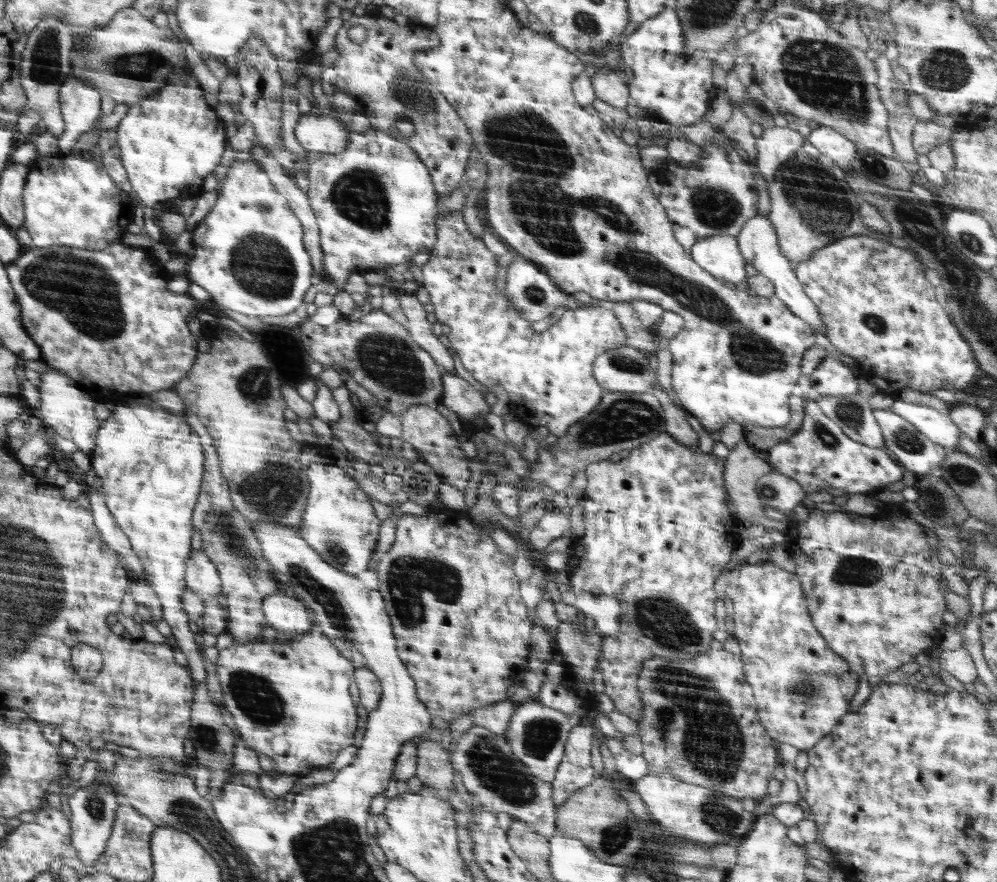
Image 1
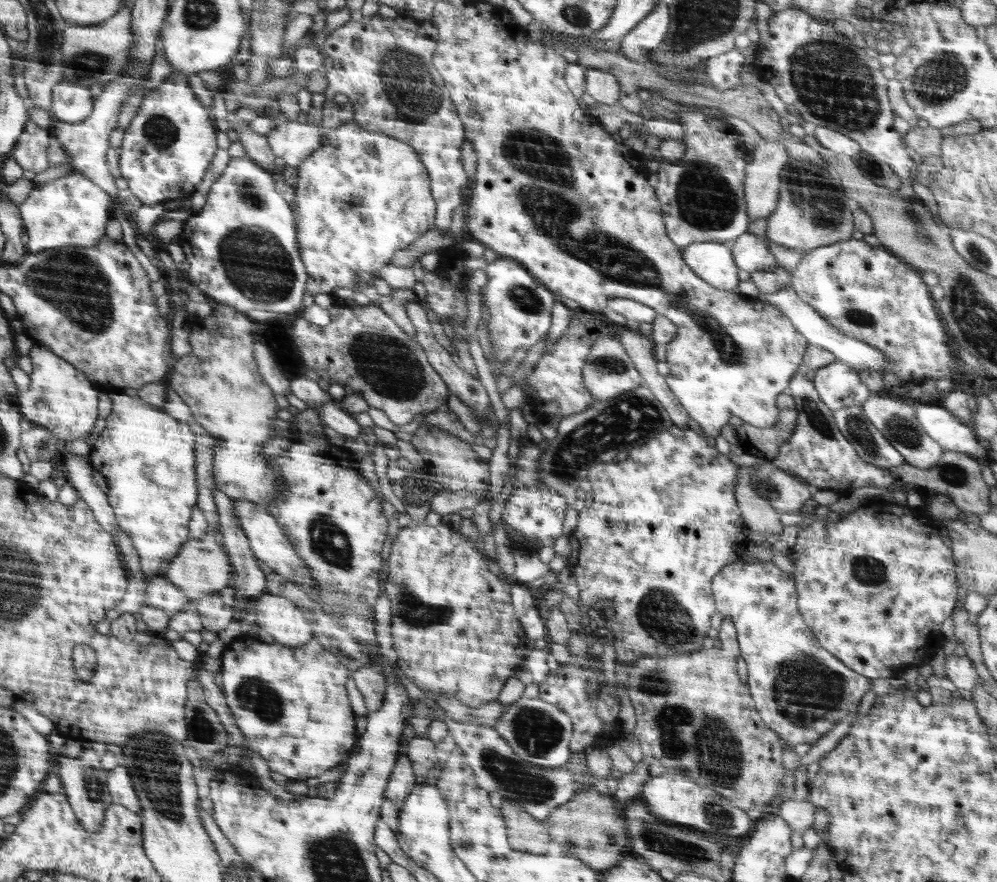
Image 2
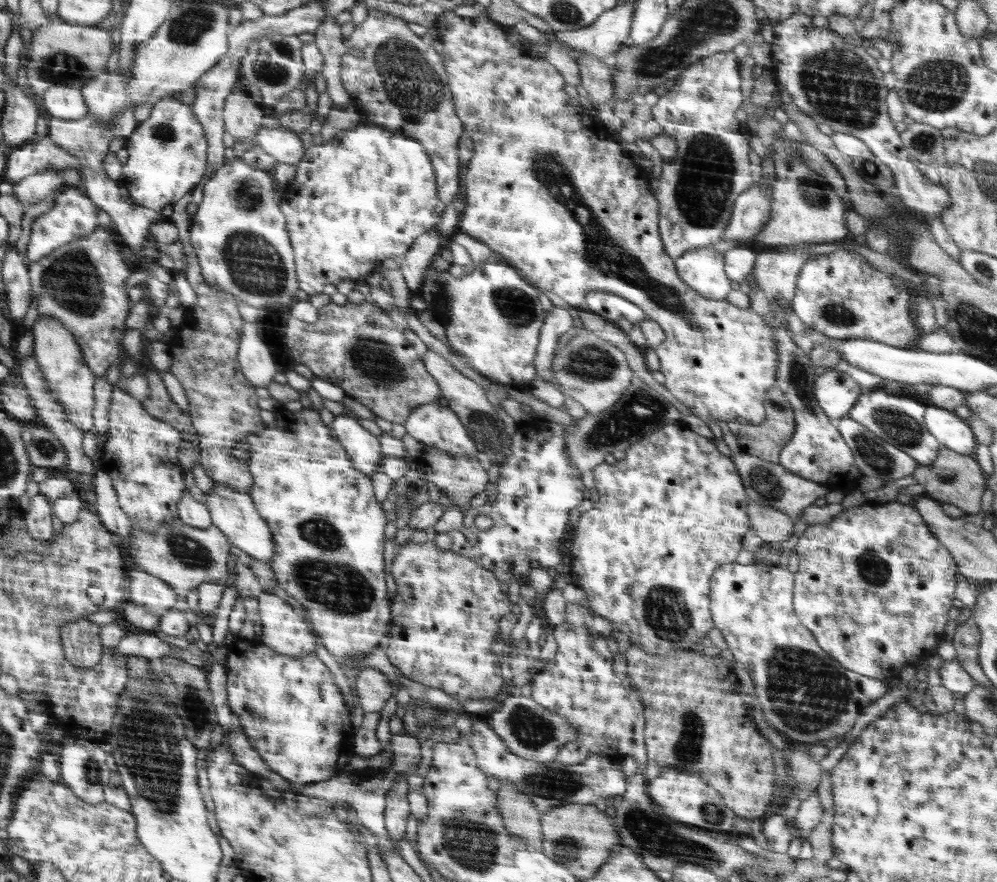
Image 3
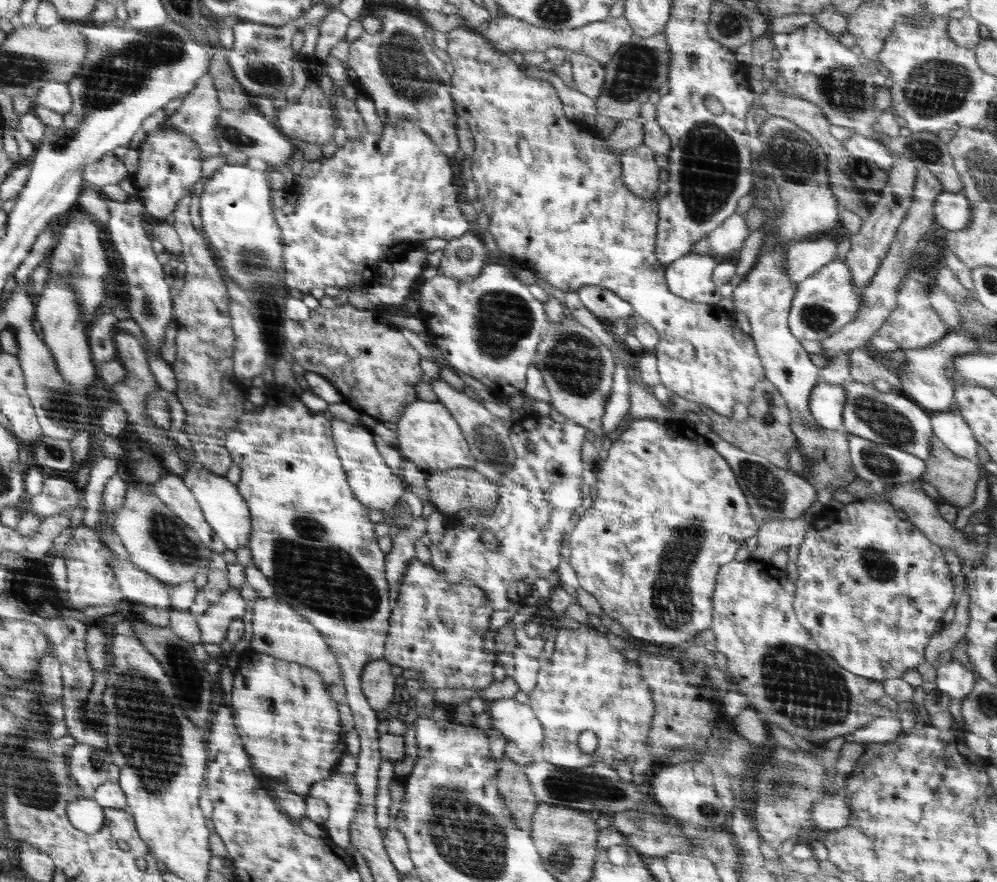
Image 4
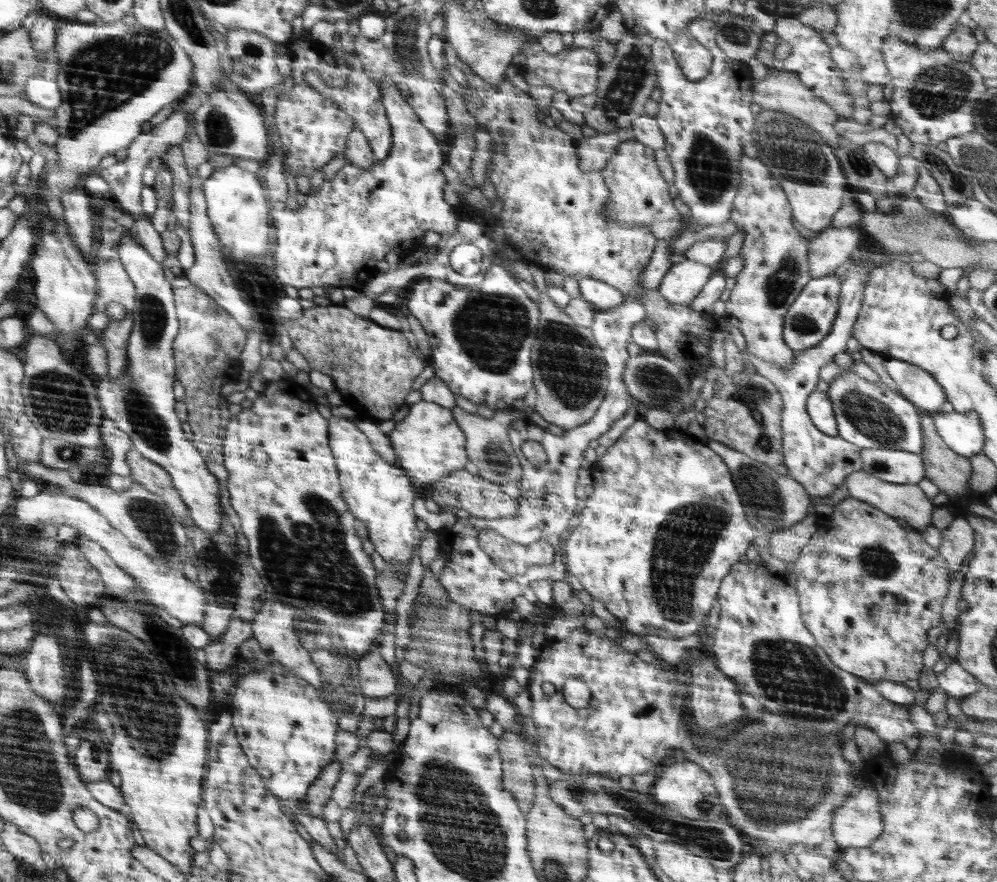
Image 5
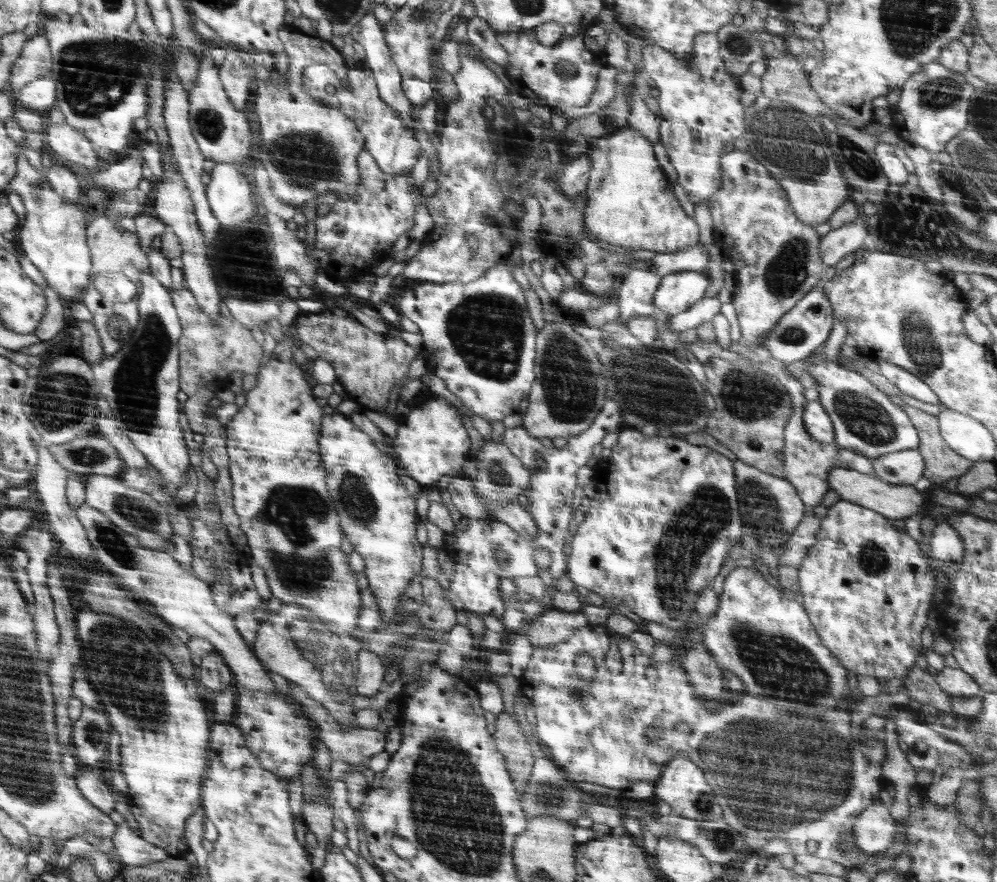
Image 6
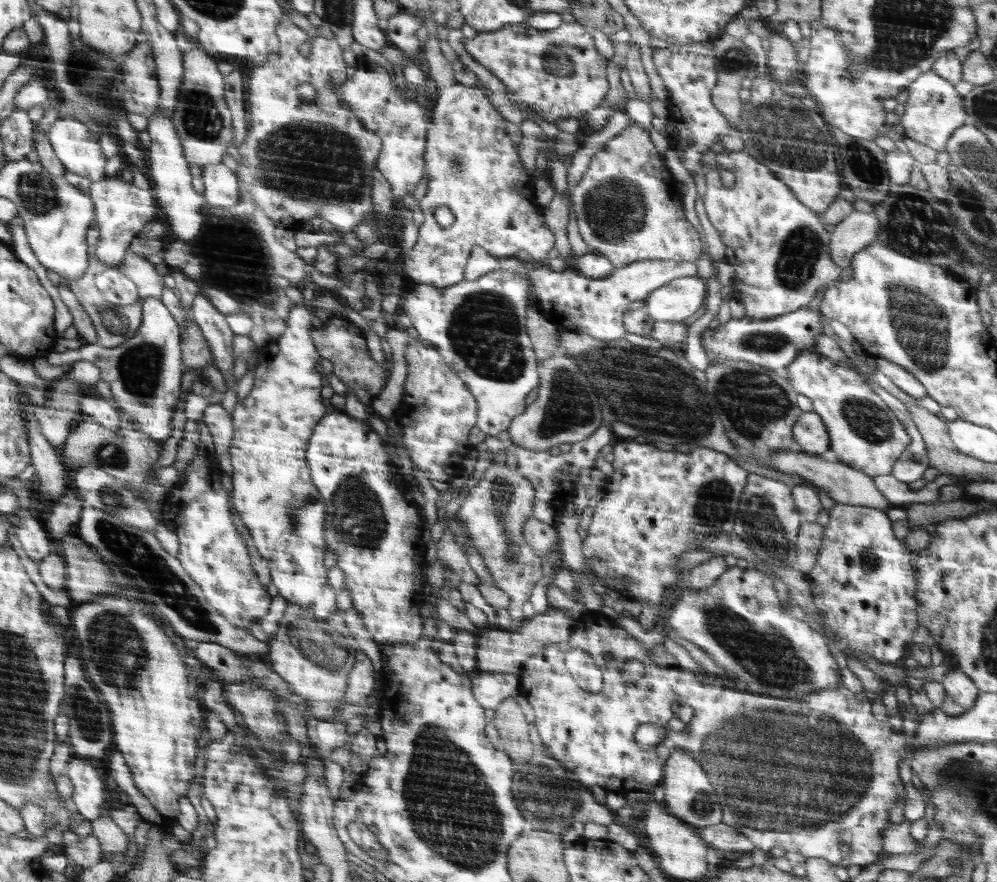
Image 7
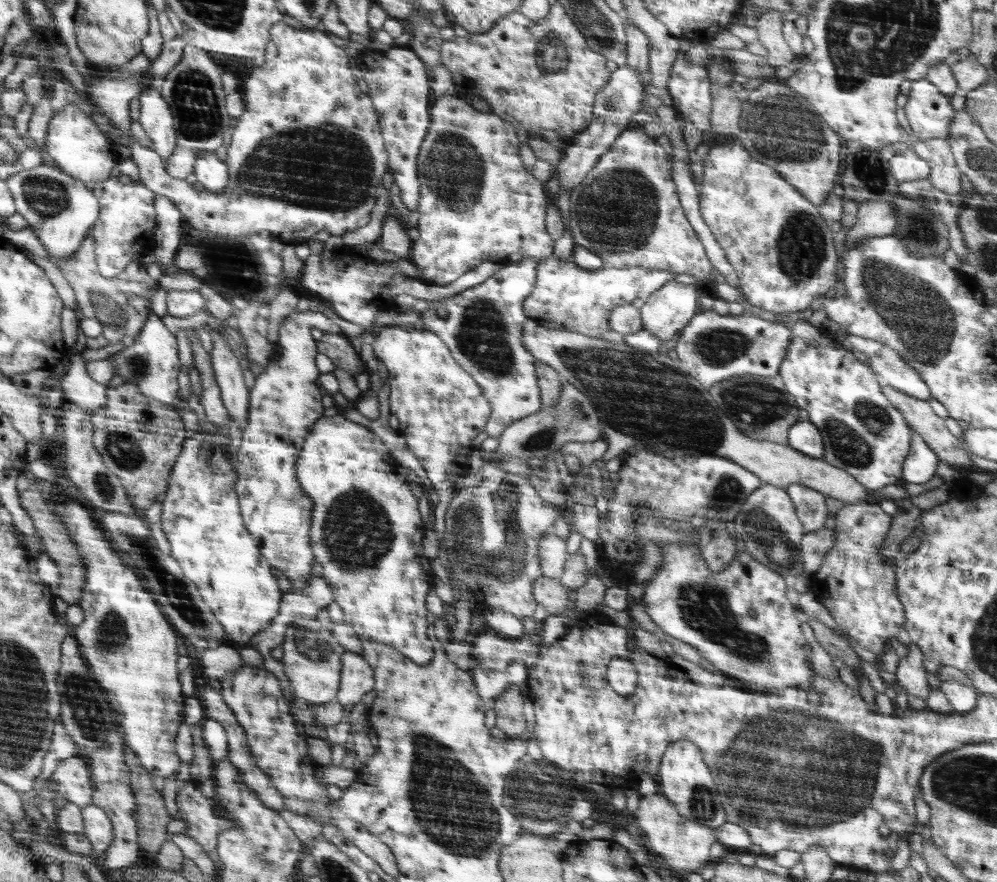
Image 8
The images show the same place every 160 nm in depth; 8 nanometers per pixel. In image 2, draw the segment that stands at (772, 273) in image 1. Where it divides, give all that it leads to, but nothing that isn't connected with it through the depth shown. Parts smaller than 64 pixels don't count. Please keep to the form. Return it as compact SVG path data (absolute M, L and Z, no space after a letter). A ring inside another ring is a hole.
M752 233L741 234L730 245L739 270L752 274L772 272L779 267L774 255L768 250L768 243ZM792 286L784 287L778 293L768 297L767 301L789 318L794 329L802 334L809 344L829 350L838 361L843 362L851 369L879 372L879 370L887 368L887 356L881 350L876 349L875 346L866 345L866 342L860 342L856 338L850 338L850 336L844 335L840 330L831 326L825 318L822 318L821 314L814 311L812 306L800 300Z

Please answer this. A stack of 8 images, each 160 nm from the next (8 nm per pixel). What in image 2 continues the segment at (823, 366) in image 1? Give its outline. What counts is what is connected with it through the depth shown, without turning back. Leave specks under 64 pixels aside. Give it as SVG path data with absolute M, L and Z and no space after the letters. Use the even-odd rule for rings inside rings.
M838 360L823 366L815 371L814 380L815 389L819 395L820 401L826 404L831 411L848 408L853 405L862 405L872 394L869 388L859 378L859 373L846 366Z

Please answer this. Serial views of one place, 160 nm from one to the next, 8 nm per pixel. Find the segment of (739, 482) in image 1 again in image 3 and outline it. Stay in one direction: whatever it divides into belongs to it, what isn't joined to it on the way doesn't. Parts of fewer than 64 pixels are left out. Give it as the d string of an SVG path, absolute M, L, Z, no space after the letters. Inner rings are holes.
M753 500L749 501L747 513L751 528L764 541L764 545L779 546L783 541L790 540L794 519L787 514L763 504L756 504Z

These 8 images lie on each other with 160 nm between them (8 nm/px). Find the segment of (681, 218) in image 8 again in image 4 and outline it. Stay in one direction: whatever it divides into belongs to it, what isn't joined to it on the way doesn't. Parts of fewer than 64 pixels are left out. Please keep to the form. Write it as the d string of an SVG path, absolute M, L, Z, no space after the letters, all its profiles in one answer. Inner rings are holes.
M642 144L636 148L621 151L621 179L624 186L638 198L658 203L658 173L661 168L654 161L655 152Z

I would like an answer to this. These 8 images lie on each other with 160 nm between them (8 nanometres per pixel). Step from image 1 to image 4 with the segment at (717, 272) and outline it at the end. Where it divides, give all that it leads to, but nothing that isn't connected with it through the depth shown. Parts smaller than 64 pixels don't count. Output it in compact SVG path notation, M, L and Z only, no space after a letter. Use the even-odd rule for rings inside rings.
M688 253L666 267L668 291L686 300L716 305L722 300L718 287L712 282L718 262L709 254Z

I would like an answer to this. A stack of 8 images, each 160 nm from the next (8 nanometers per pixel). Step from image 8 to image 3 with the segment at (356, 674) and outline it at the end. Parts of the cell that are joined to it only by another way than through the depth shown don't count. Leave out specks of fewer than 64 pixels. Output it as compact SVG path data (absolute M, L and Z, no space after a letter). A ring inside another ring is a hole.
M361 668L353 682L355 694L364 711L380 711L392 696L392 688L386 674L377 668Z

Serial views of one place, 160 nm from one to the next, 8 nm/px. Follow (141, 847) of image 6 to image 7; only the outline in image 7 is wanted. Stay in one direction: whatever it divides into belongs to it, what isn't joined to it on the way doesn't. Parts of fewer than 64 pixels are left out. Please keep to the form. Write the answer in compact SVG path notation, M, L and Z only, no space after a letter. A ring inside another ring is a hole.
M103 809L96 820L91 821L91 834L101 846L102 852L126 852L129 849L129 840L126 833L110 820L110 809Z

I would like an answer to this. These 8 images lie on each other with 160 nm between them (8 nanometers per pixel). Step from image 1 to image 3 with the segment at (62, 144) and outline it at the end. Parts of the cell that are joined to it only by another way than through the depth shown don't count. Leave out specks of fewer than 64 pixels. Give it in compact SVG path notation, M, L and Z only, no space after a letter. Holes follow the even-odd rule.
M53 86L39 96L42 109L51 117L64 120L78 120L88 114L81 89L70 86Z

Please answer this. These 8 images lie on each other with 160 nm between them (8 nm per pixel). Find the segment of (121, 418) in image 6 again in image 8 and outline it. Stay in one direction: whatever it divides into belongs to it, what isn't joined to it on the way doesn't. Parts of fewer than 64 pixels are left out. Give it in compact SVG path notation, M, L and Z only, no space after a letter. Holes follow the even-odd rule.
M152 310L148 316L136 340L126 342L123 349L107 359L115 368L115 375L122 376L126 384L138 387L140 396L166 406L176 402L176 392L179 392L177 378L181 371L180 351L177 338L163 324L162 318Z

